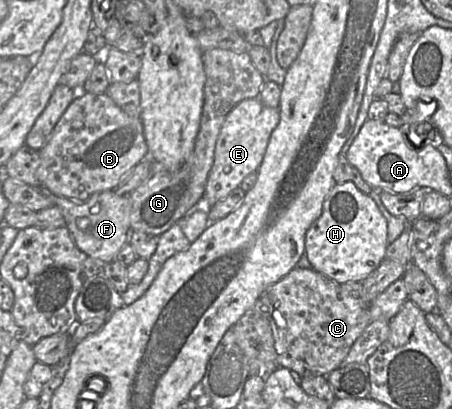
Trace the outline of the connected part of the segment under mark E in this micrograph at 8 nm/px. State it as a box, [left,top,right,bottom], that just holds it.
[204,98,279,206]

